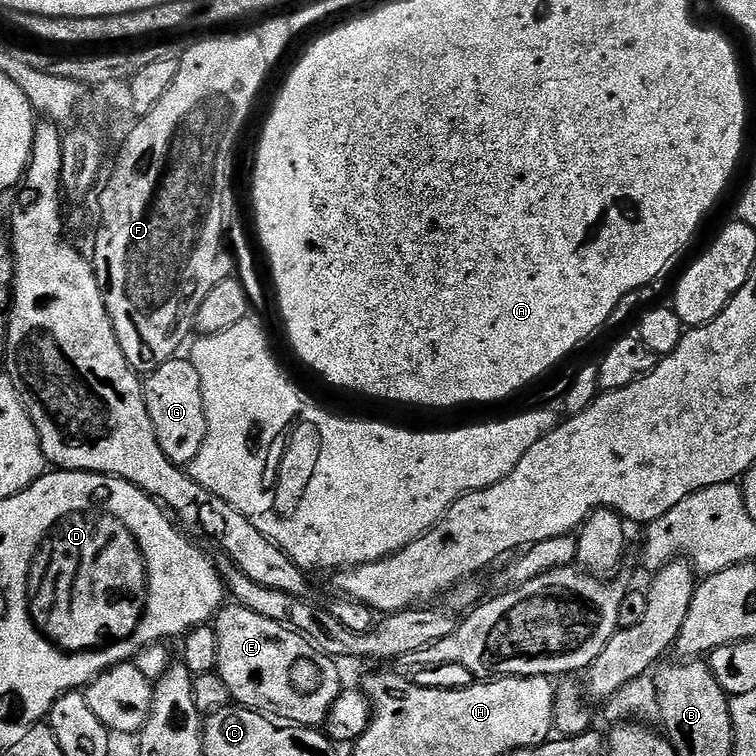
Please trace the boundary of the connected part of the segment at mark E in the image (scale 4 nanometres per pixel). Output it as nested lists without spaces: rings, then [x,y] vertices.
[[[237,604],[221,607],[214,627],[218,640],[216,673],[237,705],[299,727],[316,728],[327,721],[329,708],[343,685],[333,657],[314,650],[301,635]]]

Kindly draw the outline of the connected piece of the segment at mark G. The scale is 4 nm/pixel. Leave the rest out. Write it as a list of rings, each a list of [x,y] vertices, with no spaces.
[[[173,358],[167,360],[158,370],[147,373],[143,381],[146,410],[150,410],[150,422],[154,422],[154,434],[158,438],[158,446],[177,466],[191,465],[192,459],[202,450],[206,438],[206,410],[202,402],[202,382],[198,382],[198,370],[194,370],[191,359]]]

